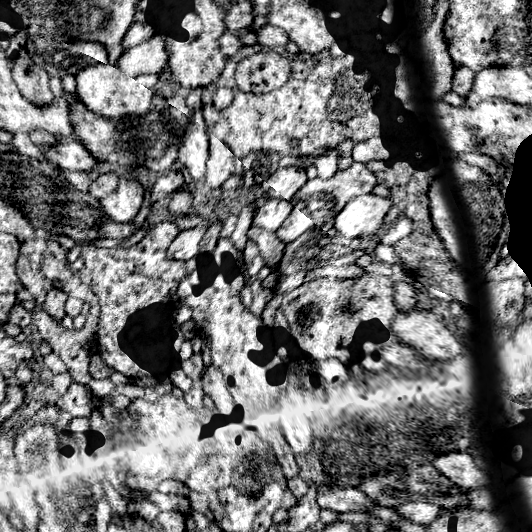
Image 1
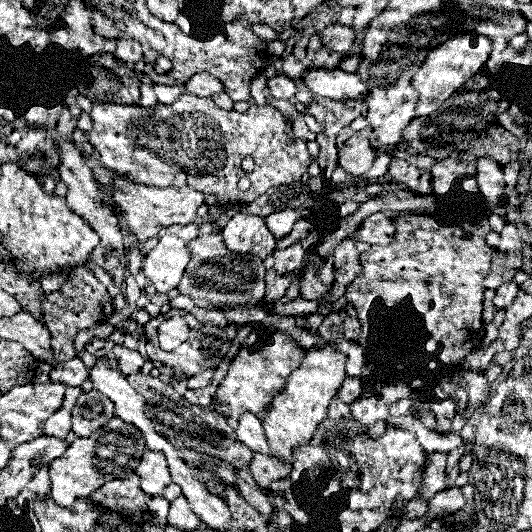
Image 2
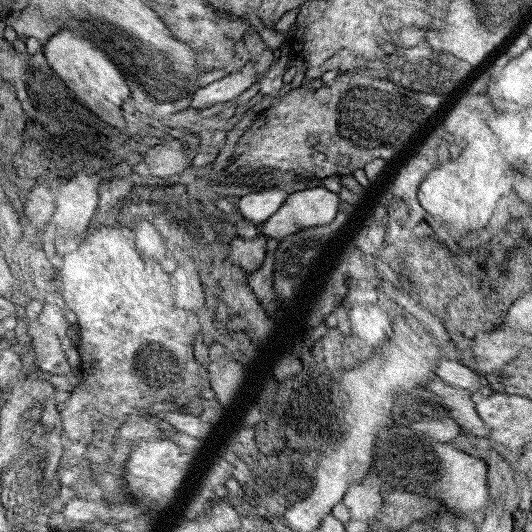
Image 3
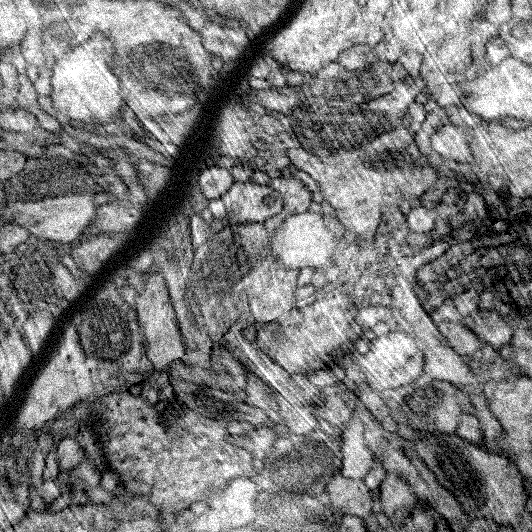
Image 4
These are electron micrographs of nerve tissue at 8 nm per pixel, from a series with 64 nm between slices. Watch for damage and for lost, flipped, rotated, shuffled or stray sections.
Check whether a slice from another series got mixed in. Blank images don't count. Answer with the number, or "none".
none

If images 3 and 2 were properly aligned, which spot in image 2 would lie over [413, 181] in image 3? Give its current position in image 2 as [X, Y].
[99, 229]

